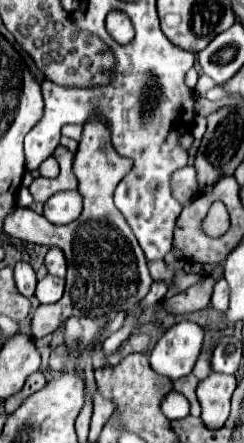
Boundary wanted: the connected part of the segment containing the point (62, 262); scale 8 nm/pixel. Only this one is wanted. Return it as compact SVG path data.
M50 248L46 254L46 268L50 274L64 278L66 276L66 258L60 248Z

